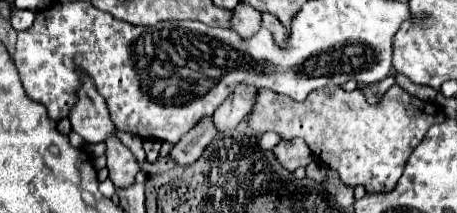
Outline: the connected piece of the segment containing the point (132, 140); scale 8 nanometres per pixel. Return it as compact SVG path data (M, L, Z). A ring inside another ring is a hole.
M118 133L118 137L122 139L122 143L124 143L126 147L130 147L130 151L136 153L136 159L138 159L140 163L146 161L146 153L144 153L144 149L142 149L142 139L140 139L138 135L132 135L132 133Z

